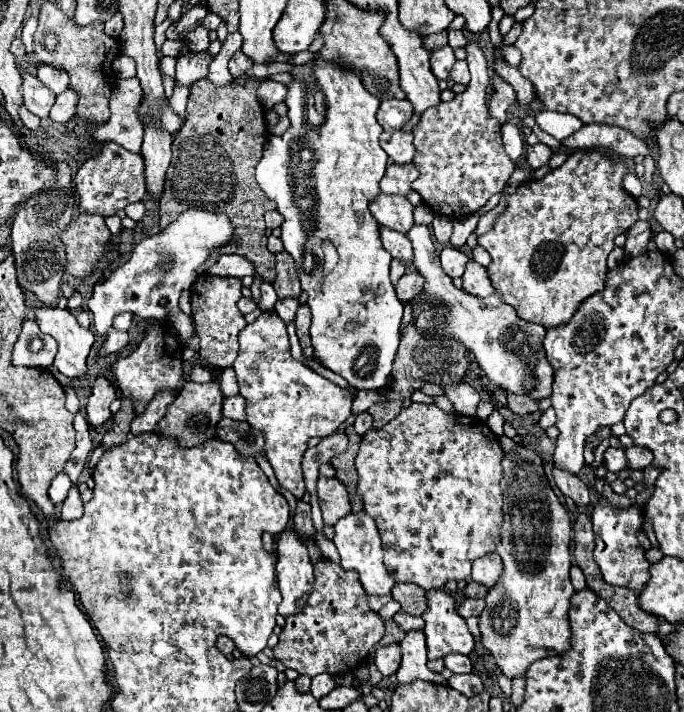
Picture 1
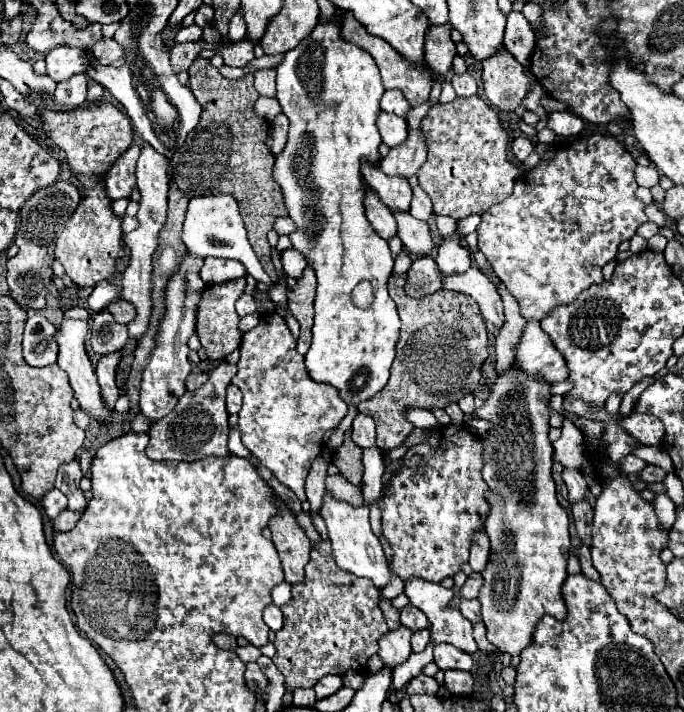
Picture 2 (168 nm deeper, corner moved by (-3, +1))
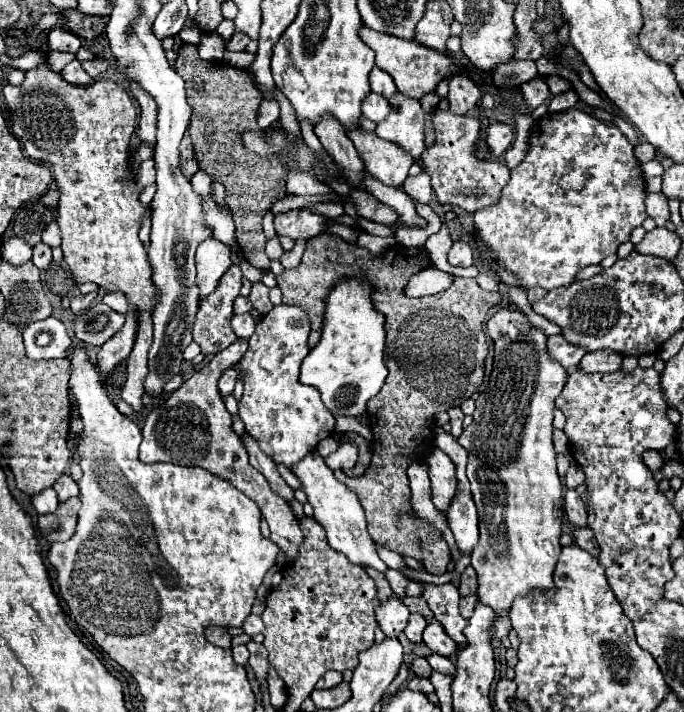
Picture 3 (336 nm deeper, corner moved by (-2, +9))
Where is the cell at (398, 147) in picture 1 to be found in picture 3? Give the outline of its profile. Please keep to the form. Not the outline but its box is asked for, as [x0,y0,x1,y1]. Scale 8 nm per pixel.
[362,92,390,122]

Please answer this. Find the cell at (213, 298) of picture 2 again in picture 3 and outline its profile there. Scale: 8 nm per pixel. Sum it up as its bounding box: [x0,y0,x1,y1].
[192,264,240,356]

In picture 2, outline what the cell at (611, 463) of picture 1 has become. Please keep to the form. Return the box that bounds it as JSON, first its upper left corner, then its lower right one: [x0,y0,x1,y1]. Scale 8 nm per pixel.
[621,454,643,474]

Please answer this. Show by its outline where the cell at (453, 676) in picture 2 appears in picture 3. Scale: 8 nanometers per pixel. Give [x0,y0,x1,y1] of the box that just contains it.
[426,654,454,676]

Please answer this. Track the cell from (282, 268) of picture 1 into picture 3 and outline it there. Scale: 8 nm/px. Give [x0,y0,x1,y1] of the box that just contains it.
[276,234,502,576]

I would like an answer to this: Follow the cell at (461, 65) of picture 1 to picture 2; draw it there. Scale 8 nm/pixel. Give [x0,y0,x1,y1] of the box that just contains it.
[451,72,477,96]

